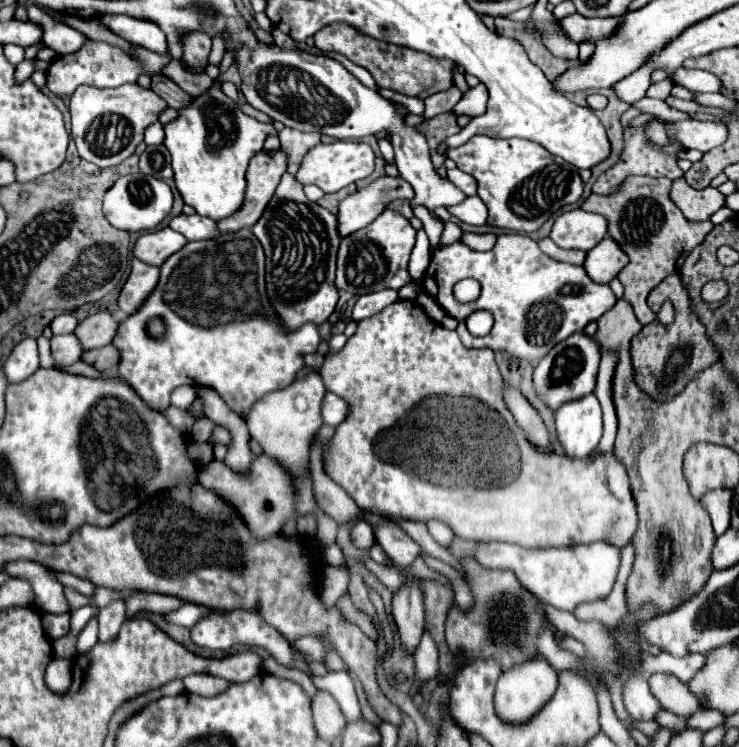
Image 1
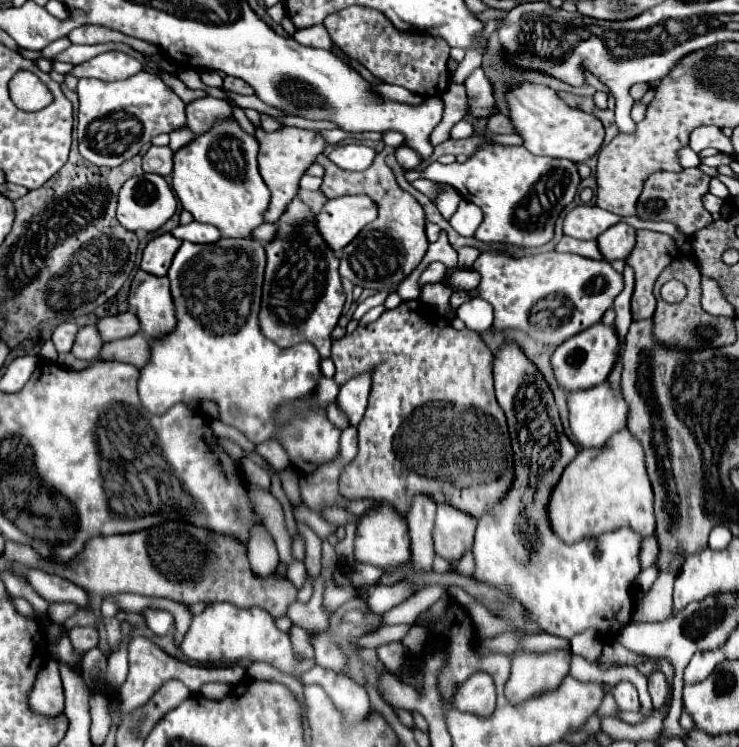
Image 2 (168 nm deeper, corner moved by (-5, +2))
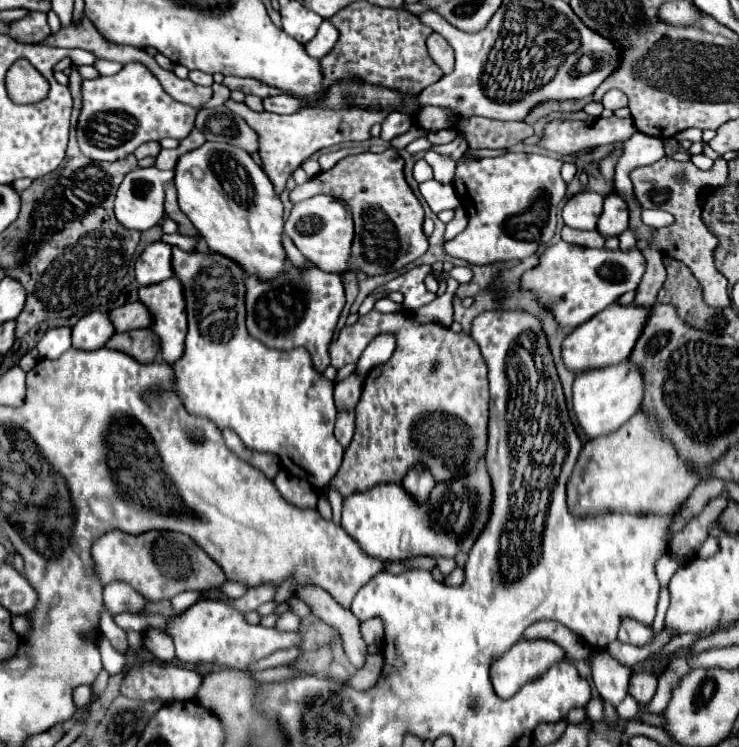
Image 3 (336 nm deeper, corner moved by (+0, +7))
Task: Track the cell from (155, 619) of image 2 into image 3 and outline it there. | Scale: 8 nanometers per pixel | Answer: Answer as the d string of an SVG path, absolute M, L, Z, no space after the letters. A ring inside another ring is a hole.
M112 581L104 587L104 605L110 613L142 611L146 607L146 599L140 597L128 583Z

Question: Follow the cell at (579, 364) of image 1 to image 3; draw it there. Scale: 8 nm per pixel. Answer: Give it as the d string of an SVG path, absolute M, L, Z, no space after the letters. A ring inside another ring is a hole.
M612 305L594 315L588 323L576 327L562 343L562 359L566 367L574 373L582 373L596 367L608 367L616 365L630 357L638 337L642 335L646 321L650 315L650 307L638 307L638 305Z

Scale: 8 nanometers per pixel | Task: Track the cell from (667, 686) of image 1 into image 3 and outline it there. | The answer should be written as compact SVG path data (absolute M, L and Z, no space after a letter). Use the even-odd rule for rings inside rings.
M634 673L630 679L628 695L632 695L640 705L646 705L652 701L656 693L656 685L658 685L658 679L652 673Z

